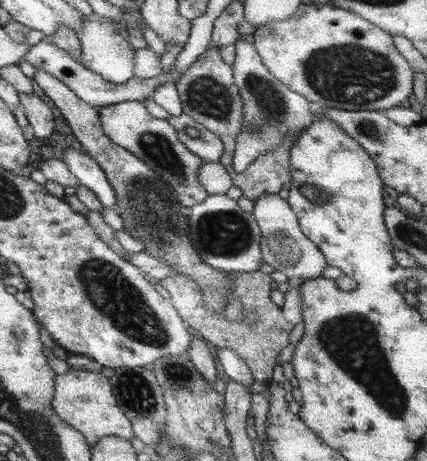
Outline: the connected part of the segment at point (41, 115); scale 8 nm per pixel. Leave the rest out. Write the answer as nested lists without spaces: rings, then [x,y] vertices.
[[[19,94],[21,103],[29,119],[29,123],[34,127],[34,134],[38,138],[51,138],[57,128],[57,116],[53,114],[53,108],[37,94]]]

